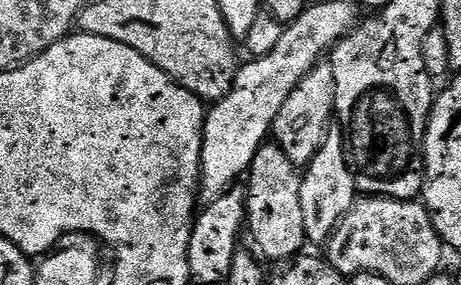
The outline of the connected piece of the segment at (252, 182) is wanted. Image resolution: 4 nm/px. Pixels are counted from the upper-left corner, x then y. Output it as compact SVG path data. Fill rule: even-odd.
M265 142L257 150L251 163L251 171L245 177L247 198L246 231L251 232L255 244L271 260L286 262L295 259L308 243L305 234L305 218L301 214L300 169L285 158L285 152L274 142Z

